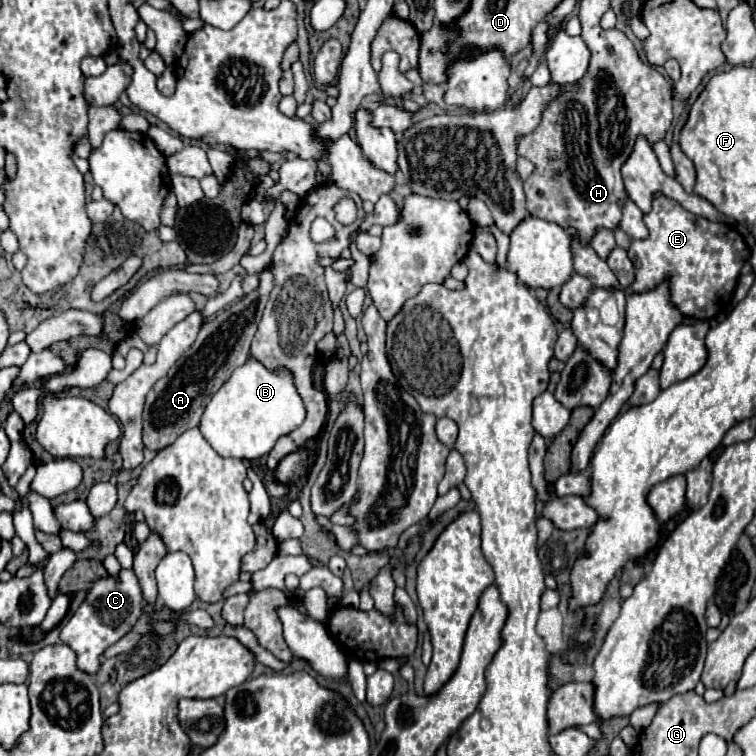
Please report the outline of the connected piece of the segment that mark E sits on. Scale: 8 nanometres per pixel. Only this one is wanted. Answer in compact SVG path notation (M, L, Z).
M656 192L652 210L644 214L648 226L648 238L632 240L628 256L634 264L634 282L624 288L626 292L648 292L660 286L664 280L670 288L670 304L676 306L682 316L696 320L716 318L734 296L738 274L748 260L750 250L744 238L726 224L710 222L682 208L680 202Z

